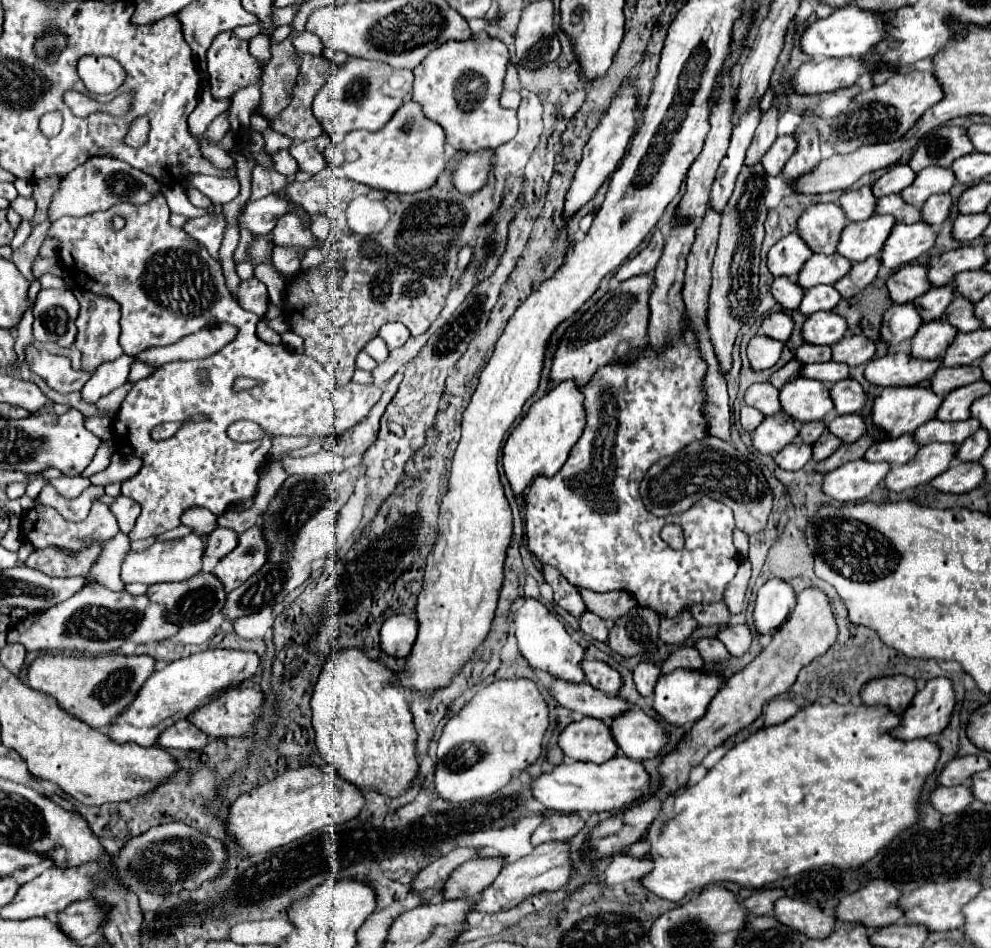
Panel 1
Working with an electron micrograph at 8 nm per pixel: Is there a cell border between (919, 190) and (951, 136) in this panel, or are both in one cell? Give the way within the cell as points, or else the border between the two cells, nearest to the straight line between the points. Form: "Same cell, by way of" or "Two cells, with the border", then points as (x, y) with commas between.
Two cells, with the border (917, 174), (929, 166), (951, 168)

